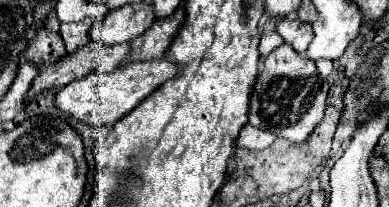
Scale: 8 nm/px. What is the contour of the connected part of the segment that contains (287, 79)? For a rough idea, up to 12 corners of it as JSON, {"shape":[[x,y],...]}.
{"shape":[[288,44],[266,56],[250,124],[300,144],[328,82]]}

